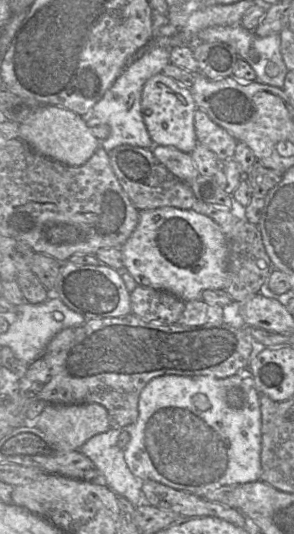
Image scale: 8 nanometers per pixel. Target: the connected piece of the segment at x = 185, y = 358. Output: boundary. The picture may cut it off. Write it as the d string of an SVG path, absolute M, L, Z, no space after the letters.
M202 300L185 302L184 310L176 323L159 324L147 322L134 314L121 317L86 320L83 325L75 327L73 340L61 350L55 353L45 353L40 358L28 365L25 375L19 379L19 392L21 397L21 410L24 415L25 425L27 421L27 409L34 401L45 401L47 404L80 405L97 403L102 405L108 412L111 428L123 428L136 422L138 418L138 400L141 391L146 384L155 377L161 375L200 376L208 375L216 378L227 378L248 370L250 354L253 348L251 335L244 328L235 328L223 322L223 308L220 305L209 305Z

